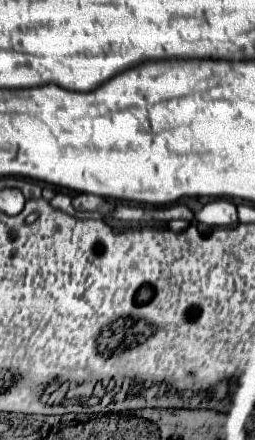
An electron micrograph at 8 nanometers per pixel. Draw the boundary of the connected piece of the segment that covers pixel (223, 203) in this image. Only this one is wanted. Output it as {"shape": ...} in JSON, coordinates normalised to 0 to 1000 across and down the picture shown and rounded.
{"shape":[[[847,452],[808,461],[800,470],[765,484],[761,500],[831,516],[902,516],[933,507],[925,466],[894,452]]]}

